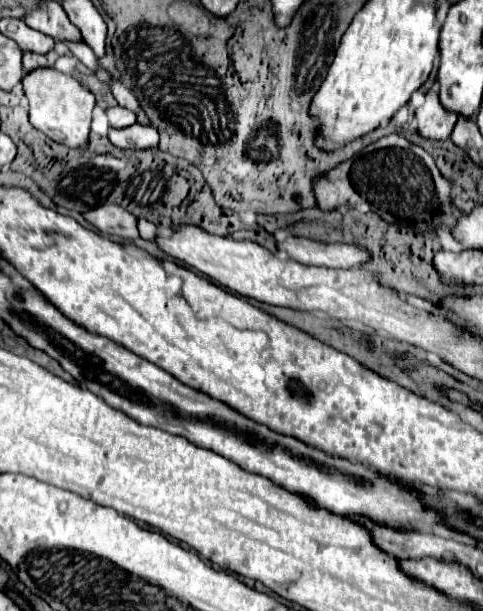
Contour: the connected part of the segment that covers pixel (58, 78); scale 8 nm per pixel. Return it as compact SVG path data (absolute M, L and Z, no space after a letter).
M37 68L23 76L23 92L29 100L29 120L35 128L39 128L51 140L67 144L69 148L87 144L95 98L73 76L55 68Z

